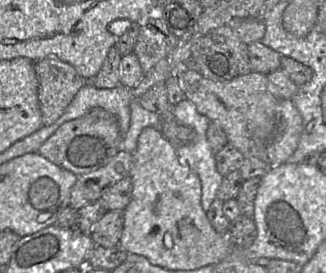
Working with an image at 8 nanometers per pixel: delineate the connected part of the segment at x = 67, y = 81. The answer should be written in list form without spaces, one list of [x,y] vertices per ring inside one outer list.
[[[58,58],[34,61],[42,125],[53,124],[85,85],[85,79],[69,63]]]

